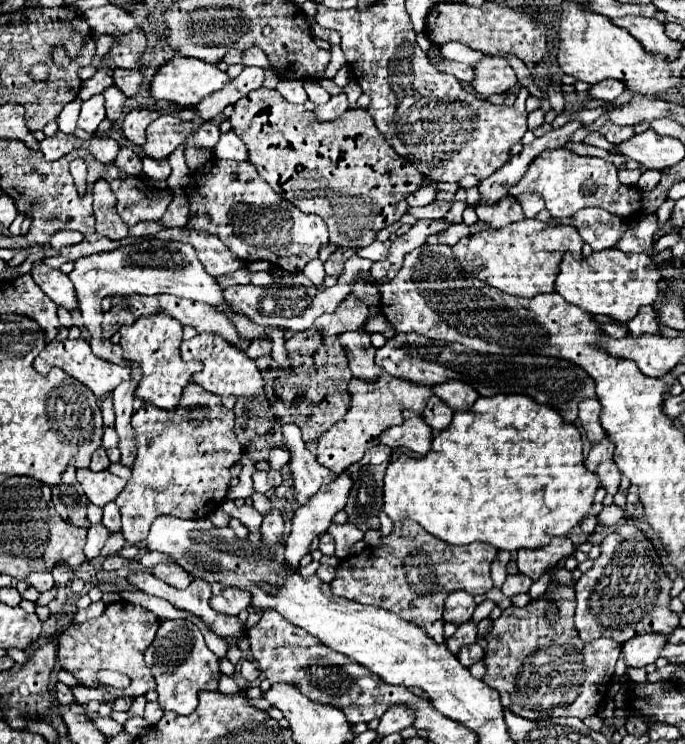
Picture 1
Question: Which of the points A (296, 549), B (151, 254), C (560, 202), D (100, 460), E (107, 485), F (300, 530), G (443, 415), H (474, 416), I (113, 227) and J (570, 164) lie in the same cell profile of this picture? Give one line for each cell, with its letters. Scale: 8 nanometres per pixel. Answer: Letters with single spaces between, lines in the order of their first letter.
A F
B
C J
D
E
G
H
I

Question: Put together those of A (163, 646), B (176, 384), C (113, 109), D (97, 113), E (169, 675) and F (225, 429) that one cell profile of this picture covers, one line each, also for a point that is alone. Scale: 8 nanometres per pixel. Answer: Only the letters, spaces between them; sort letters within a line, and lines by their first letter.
A E
B
C
D
F

